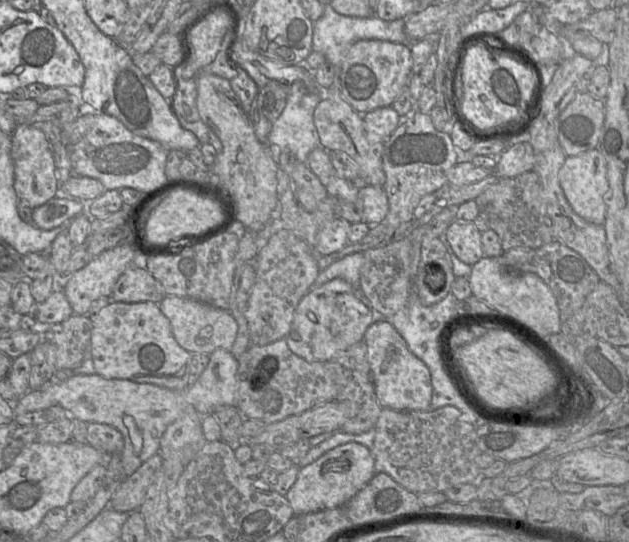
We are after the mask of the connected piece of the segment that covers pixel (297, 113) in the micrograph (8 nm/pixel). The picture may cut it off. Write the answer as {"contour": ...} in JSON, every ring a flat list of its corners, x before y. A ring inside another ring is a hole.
{"contour":[[300,81,292,83,289,86,286,106,277,120,273,122,268,144,265,145,276,145,281,149,289,149,294,153,297,161,306,163,310,152,321,147,313,115,322,98,323,92,309,92]]}

